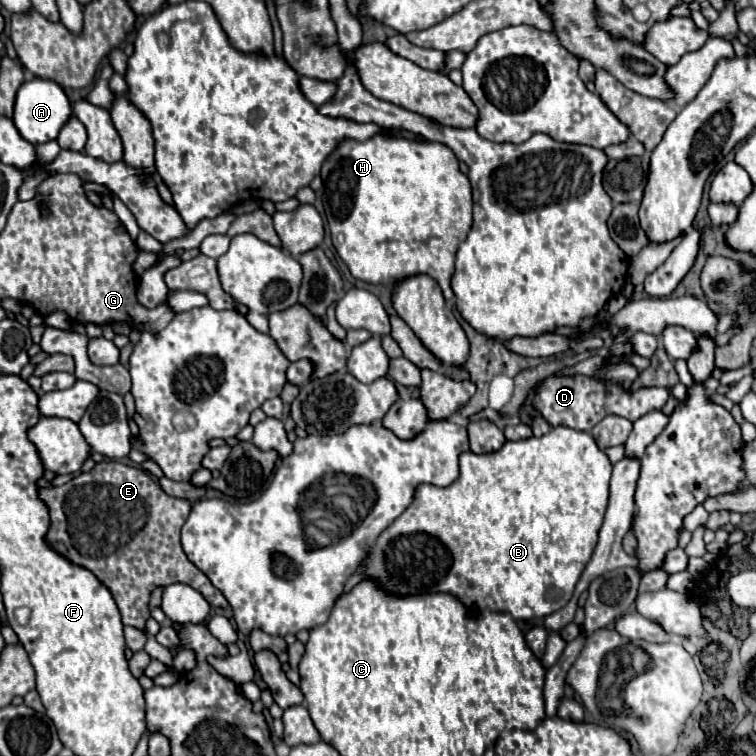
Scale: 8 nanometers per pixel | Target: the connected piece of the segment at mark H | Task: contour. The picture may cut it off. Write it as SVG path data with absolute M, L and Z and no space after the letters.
M379 133L367 141L345 139L327 157L321 169L323 207L339 257L355 279L373 285L397 285L413 275L433 277L446 300L453 300L451 275L457 247L471 229L471 183L459 171L455 153L441 143L419 143Z

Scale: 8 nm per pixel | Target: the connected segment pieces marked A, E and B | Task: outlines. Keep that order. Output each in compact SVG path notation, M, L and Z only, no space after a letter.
M33 77L31 81L25 81L15 97L15 111L13 111L13 123L23 139L27 139L33 145L41 145L47 141L57 139L61 127L71 117L71 105L65 95L65 91L51 79L39 79Z
M101 461L91 471L81 473L67 481L61 487L39 489L39 499L47 503L51 527L47 531L47 545L53 547L59 555L75 563L77 567L89 569L113 595L117 609L121 613L123 625L131 625L137 629L145 629L145 621L149 619L149 595L155 587L167 587L171 583L185 583L199 591L211 607L225 609L229 603L221 591L213 587L209 577L199 571L181 549L179 531L187 521L191 511L191 503L187 499L169 497L159 483L147 475L141 467L123 465L119 461Z
M553 427L547 435L543 437L529 437L523 441L507 441L499 451L477 455L477 453L463 453L459 455L459 479L447 487L435 487L435 485L419 485L415 491L415 499L411 501L411 507L387 527L371 551L367 551L363 563L363 579L371 579L377 583L379 589L383 589L389 595L395 597L409 597L409 595L425 595L425 593L449 593L457 597L469 613L479 611L479 609L489 609L489 611L505 611L511 613L511 617L517 621L525 623L537 623L551 615L553 611L565 607L573 595L573 589L589 563L593 549L597 545L597 533L603 523L603 515L607 509L607 499L609 499L609 479L611 479L611 463L607 455L597 447L595 439L589 433L575 431L569 427Z

